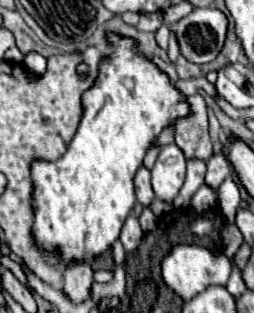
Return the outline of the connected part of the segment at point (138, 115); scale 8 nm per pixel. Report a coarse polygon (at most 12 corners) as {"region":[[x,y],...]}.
{"region":[[134,38],[82,94],[66,154],[32,164],[34,236],[64,262],[118,240],[132,178],[192,114]]}

